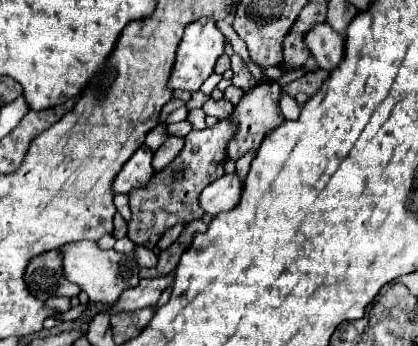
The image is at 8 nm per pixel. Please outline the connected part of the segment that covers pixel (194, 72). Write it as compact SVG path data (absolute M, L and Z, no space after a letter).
M200 18L196 22L188 24L184 30L184 38L182 38L178 52L176 52L176 64L172 68L172 76L168 80L168 86L172 90L188 90L188 92L200 90L202 82L214 72L216 60L224 54L226 42L228 42L226 36L218 30L218 26L212 18Z

